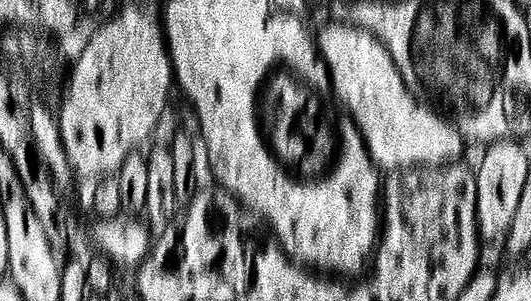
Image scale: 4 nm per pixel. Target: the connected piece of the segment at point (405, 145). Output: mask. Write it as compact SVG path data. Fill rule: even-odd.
M330 22L322 33L317 33L316 43L330 77L333 95L338 95L350 111L347 112L349 119L366 139L370 157L379 169L421 170L461 161L458 159L464 147L462 135L437 111L429 112L426 109L429 107L406 87L390 52L371 32Z

